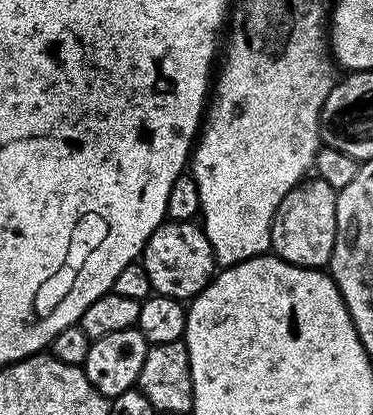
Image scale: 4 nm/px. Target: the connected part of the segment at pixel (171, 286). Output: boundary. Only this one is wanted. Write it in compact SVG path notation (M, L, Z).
M164 221L161 227L147 240L143 265L156 293L176 298L192 300L200 290L209 285L214 277L215 259L213 249L204 229L193 222Z

